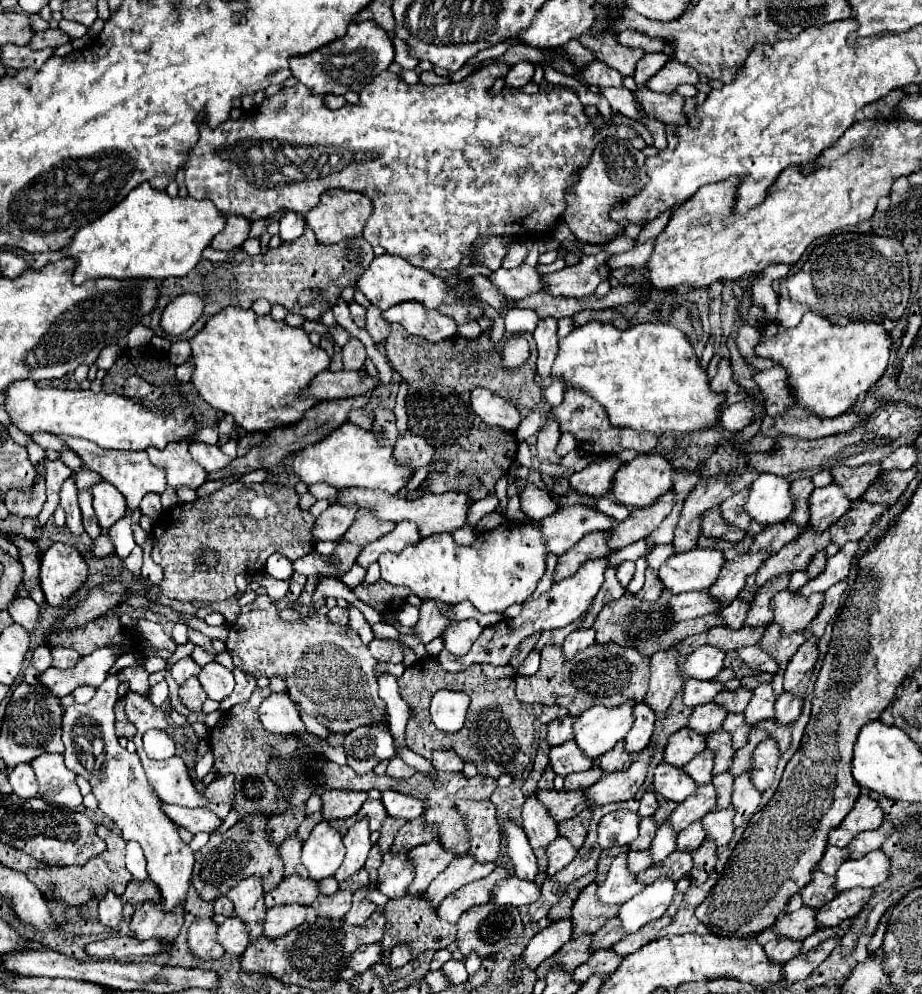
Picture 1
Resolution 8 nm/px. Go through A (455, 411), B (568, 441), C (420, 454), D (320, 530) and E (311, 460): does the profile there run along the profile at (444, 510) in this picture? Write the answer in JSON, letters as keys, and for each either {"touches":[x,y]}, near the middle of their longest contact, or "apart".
{"A":{"touches":[441,492]},"B":"apart","C":"apart","D":{"touches":[346,504]},"E":{"touches":[370,489]}}

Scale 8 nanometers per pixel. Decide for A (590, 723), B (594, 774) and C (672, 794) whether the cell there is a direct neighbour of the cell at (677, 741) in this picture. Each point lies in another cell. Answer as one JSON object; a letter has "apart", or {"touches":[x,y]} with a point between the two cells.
{"A":"apart","B":"apart","C":{"touches":[672,765]}}

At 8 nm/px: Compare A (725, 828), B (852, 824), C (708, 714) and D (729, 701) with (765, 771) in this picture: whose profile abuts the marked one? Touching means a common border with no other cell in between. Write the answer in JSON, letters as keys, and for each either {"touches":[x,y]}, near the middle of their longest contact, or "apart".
{"A":"apart","B":"apart","C":"apart","D":"apart"}

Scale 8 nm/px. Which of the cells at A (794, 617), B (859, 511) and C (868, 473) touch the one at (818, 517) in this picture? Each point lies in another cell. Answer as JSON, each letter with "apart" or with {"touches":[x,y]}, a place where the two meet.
{"A":"apart","B":{"touches":[840,516]},"C":{"touches":[842,490]}}

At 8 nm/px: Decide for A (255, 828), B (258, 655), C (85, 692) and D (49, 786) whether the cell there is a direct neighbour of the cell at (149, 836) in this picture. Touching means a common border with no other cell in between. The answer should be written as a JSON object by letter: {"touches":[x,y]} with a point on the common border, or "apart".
{"A":{"touches":[192,870]},"B":"apart","C":{"touches":[89,699]},"D":{"touches":[67,765]}}

